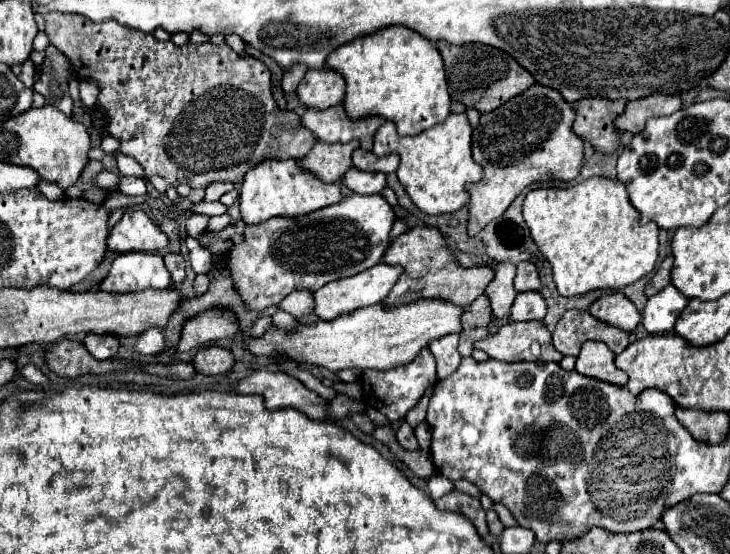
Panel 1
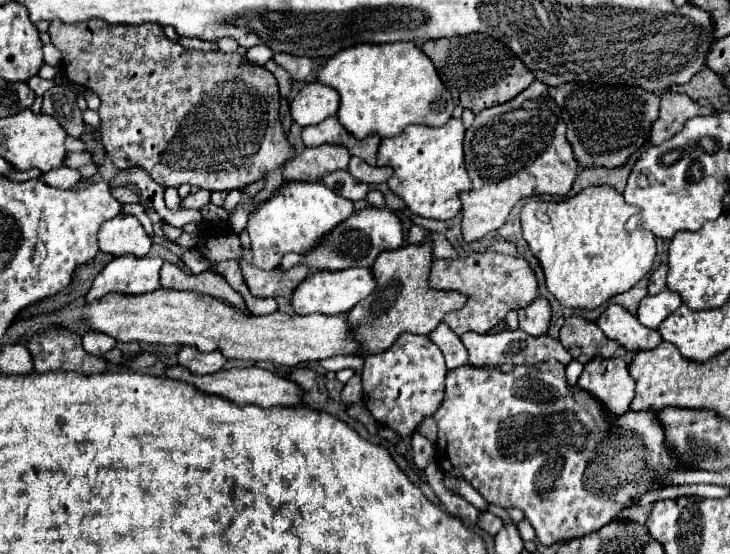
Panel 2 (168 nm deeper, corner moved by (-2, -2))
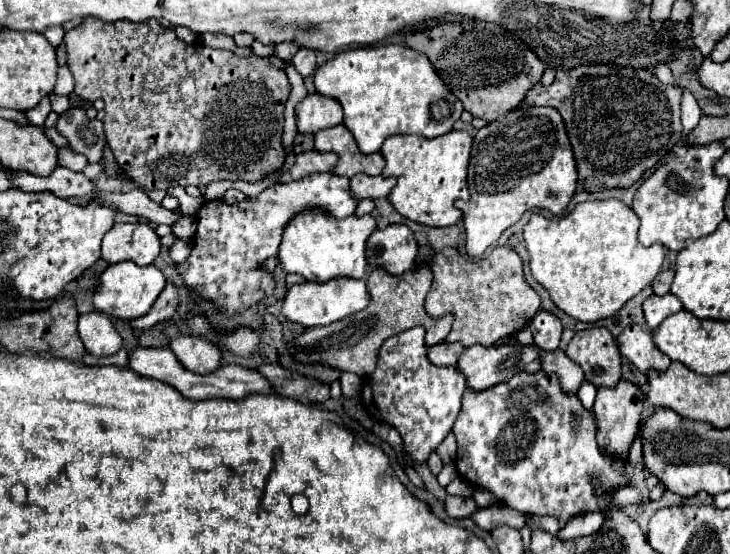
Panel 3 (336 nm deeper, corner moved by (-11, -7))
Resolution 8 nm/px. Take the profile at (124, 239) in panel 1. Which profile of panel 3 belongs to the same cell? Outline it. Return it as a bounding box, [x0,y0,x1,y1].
[101,224,159,266]

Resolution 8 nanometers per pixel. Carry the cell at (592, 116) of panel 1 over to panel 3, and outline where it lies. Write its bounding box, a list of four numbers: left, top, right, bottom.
[519,66,681,192]

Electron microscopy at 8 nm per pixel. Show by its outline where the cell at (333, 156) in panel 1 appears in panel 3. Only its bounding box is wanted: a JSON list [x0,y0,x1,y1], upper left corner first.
[277,150,337,182]

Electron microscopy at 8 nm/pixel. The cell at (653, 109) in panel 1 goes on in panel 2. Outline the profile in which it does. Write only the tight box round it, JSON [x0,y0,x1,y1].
[650,93,714,145]

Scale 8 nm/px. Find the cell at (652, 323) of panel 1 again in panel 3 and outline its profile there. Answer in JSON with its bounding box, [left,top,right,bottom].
[643,294,683,330]

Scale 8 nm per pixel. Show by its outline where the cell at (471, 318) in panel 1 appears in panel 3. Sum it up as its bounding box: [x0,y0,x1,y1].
[425,246,541,348]

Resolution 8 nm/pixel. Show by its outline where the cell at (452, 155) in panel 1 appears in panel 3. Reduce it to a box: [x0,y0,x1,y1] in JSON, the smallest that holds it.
[381,130,471,226]

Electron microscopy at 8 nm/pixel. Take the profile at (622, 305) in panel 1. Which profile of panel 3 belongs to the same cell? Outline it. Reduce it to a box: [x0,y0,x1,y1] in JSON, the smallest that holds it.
[617,324,671,372]

